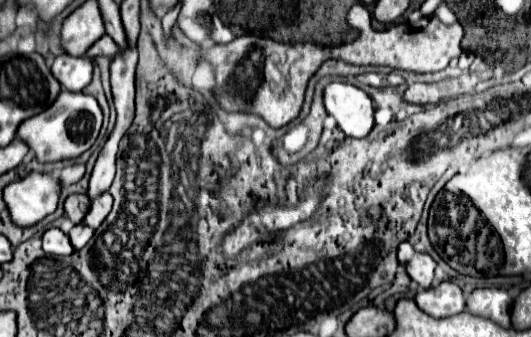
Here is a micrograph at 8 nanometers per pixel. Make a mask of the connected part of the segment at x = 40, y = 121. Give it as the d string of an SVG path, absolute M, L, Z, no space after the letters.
M62 90L48 110L20 124L18 138L28 142L28 146L34 150L40 162L56 162L66 158L78 158L82 152L86 152L96 142L100 126L102 126L102 110L94 96Z

